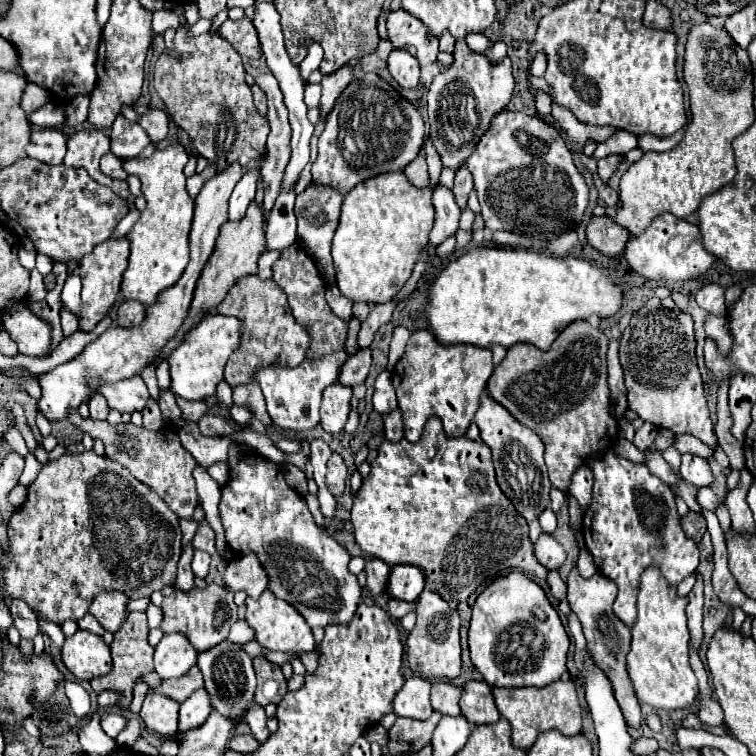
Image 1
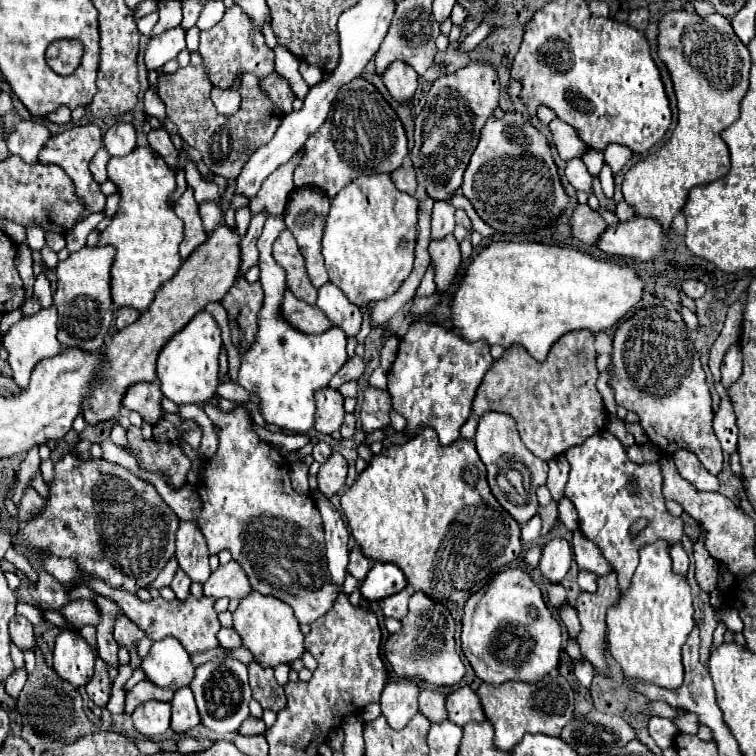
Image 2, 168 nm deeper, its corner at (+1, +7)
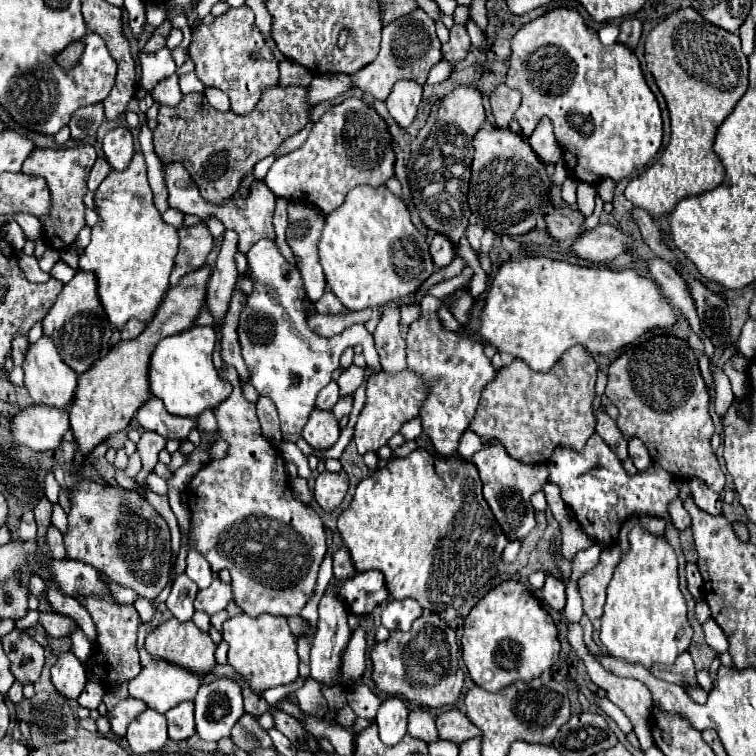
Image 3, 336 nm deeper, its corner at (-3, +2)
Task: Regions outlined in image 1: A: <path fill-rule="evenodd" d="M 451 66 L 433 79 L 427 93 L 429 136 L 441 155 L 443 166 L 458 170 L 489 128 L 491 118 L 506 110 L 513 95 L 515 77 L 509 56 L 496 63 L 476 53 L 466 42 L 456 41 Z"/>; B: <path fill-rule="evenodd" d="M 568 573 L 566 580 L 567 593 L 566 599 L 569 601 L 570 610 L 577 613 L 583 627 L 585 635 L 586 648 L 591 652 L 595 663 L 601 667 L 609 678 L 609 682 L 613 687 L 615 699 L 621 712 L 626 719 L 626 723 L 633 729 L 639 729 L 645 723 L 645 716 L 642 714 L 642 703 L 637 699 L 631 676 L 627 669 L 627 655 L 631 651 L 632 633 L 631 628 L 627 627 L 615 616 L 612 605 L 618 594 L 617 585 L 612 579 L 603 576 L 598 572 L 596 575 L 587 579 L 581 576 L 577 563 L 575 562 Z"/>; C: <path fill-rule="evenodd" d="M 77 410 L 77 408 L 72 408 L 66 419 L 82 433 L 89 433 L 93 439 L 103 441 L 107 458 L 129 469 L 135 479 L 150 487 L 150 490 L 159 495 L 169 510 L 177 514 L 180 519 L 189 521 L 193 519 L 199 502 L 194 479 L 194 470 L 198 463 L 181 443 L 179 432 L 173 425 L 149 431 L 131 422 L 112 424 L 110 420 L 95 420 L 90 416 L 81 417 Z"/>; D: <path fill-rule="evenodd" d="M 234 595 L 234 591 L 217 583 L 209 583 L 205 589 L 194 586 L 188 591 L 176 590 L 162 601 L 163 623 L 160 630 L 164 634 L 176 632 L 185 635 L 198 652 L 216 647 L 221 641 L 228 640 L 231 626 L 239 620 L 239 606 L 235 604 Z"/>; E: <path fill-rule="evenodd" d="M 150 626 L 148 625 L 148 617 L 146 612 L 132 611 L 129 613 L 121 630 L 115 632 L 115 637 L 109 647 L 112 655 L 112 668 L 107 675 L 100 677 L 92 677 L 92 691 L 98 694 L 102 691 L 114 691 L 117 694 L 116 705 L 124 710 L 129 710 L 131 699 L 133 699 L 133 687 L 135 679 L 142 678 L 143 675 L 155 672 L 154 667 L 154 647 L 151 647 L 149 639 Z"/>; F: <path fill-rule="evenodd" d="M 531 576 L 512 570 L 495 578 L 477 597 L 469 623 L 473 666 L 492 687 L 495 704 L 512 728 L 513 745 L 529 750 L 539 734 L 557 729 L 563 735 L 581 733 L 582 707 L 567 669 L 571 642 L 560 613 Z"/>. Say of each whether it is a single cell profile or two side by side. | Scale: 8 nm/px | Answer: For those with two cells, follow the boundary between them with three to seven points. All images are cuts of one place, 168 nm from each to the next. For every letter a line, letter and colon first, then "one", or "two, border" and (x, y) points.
A: one
B: one
C: one
D: one
E: one
F: two, border (567, 676), (541, 687), (495, 686), (492, 688)

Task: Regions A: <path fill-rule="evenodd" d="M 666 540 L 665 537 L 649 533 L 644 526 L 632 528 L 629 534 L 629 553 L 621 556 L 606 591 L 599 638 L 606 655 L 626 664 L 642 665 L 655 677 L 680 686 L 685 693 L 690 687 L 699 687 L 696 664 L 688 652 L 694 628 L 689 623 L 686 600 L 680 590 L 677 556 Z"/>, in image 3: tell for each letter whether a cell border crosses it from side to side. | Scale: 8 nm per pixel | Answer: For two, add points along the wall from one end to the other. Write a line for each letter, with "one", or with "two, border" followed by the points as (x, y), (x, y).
A: two, border (687, 652), (682, 652), (669, 665), (655, 663), (649, 669)

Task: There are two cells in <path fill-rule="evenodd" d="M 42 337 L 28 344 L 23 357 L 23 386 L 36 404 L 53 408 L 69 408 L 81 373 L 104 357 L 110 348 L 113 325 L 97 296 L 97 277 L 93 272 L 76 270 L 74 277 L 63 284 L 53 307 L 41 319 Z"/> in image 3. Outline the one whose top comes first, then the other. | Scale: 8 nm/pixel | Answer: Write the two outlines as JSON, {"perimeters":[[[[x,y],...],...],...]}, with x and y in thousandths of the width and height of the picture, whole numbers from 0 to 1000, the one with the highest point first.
{"perimeters":[[[[101,357],[98,366],[83,376],[82,386],[77,390],[70,406],[54,422],[58,444],[65,444],[74,455],[75,467],[86,483],[97,488],[103,497],[115,492],[115,488],[138,472],[146,460],[146,447],[149,430],[134,403],[132,392],[128,392],[128,366],[123,360]]],[[[65,444],[52,446],[48,452],[37,455],[37,463],[30,472],[28,488],[30,488],[30,511],[37,515],[40,525],[48,534],[67,536],[70,540],[91,540],[102,513],[104,497],[95,487],[86,483],[75,467],[74,455]]]]}

